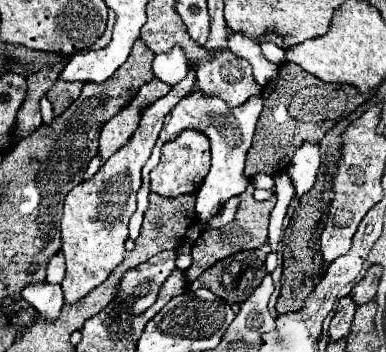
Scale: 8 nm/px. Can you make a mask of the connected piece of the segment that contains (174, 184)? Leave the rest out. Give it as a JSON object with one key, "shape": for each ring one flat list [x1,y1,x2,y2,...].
{"shape":[[196,130,182,132,176,140,166,142,162,146,162,156,158,166,150,172,152,178,152,192,160,196,182,196,190,192,198,192,202,180,210,170,210,142,204,134]]}

